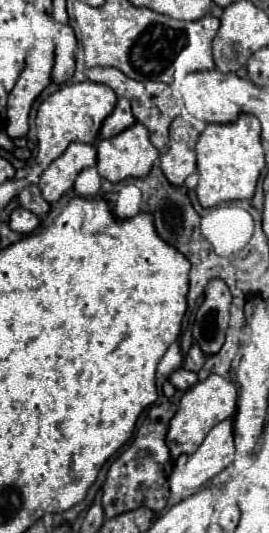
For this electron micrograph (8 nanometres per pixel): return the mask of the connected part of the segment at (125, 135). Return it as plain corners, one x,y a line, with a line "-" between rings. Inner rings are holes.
141,122
97,144
97,172
111,182
149,174
157,158
159,152
149,142
149,130

